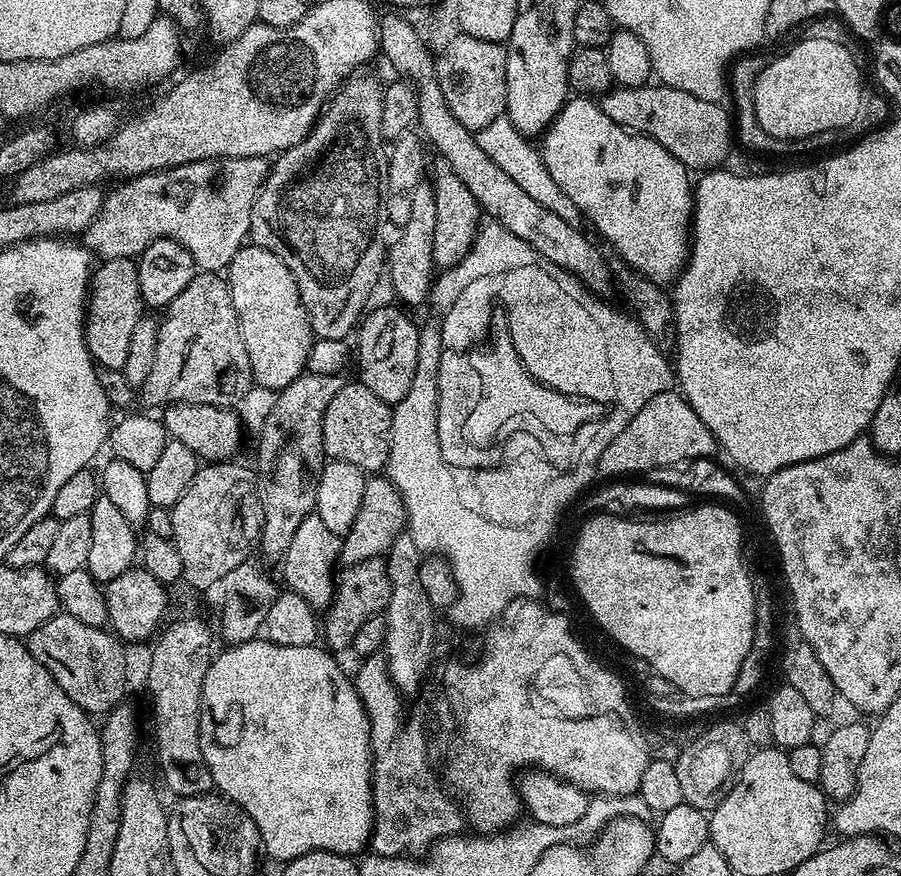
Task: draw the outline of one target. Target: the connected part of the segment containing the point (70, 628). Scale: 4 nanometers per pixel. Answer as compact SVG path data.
M57 614L30 633L26 643L30 654L50 670L54 682L84 712L107 714L123 701L120 699L128 688L128 656L124 653L125 645L111 631Z

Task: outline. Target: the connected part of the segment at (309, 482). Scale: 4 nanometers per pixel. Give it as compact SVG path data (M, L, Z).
M305 374L294 378L294 382L290 382L290 386L282 389L273 399L276 401L260 428L260 449L256 456L260 459L258 487L264 524L260 528L258 548L264 551L265 561L283 561L298 526L302 526L302 518L316 511L316 491L326 463L322 418L326 414L326 406L330 406L330 398L342 390L344 383L343 375Z

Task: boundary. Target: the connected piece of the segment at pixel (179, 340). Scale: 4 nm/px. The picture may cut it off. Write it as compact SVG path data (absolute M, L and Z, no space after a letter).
M200 272L170 302L163 313L164 320L159 321L158 346L154 350L154 366L146 374L146 382L139 385L138 396L152 408L163 410L169 404L205 404L219 408L232 408L254 388L250 370L250 354L246 354L246 342L242 342L238 314L230 298L227 279L215 272Z

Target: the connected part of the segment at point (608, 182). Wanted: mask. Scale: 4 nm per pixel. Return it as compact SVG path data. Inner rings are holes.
M573 95L544 129L538 151L545 162L559 195L580 211L604 235L604 240L621 256L632 271L642 274L661 286L668 286L680 275L688 263L690 225L694 207L694 184L688 176L690 169L666 146L610 122L595 99Z

